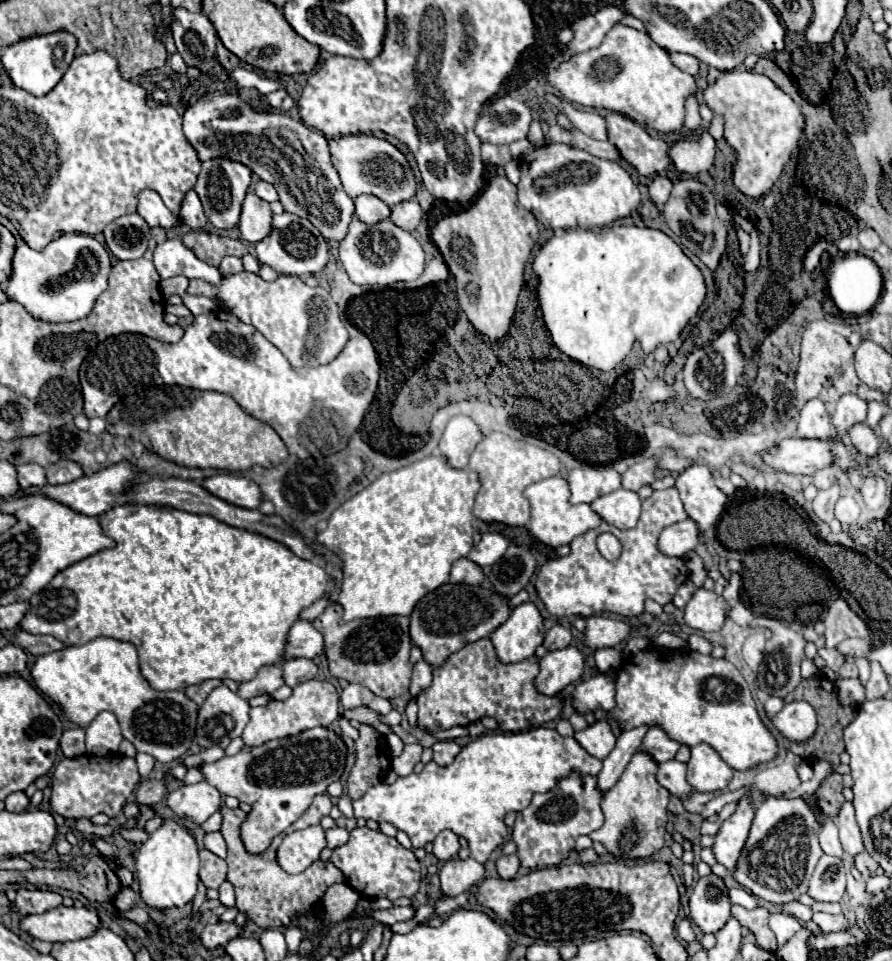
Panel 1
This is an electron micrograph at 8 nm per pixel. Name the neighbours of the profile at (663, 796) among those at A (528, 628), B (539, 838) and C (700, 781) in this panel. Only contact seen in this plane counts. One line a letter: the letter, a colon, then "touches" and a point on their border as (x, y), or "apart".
A: apart
B: touches (602, 813)
C: apart

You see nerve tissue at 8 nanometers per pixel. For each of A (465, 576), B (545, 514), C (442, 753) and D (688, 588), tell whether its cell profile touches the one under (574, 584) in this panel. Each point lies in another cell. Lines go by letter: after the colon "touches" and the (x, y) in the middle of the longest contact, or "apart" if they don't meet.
A: apart
B: touches (584, 532)
C: apart
D: touches (678, 588)

